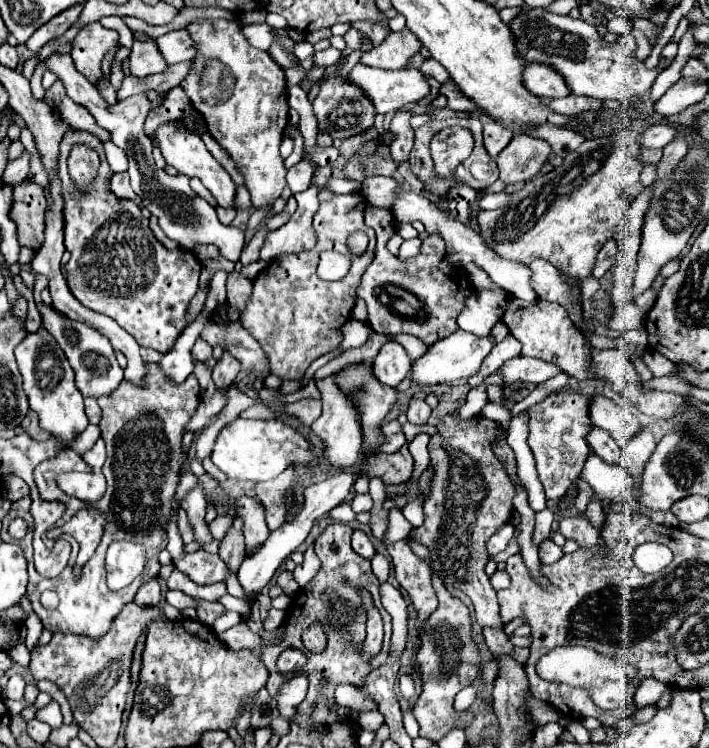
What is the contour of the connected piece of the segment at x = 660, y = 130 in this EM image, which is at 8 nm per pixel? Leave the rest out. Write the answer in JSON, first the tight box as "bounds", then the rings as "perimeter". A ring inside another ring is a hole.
{"bounds":[639,123,677,149],"perimeter":[[[669,123],[649,125],[639,137],[639,145],[645,149],[663,149],[675,137],[675,133],[677,133],[677,129]]]}

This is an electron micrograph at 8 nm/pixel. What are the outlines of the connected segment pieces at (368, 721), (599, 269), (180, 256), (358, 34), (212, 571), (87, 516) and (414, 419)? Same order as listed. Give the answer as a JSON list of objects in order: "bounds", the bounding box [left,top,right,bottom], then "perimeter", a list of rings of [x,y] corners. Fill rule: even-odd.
[{"bounds":[359,710,384,732],"perimeter":[[[378,710],[359,713],[359,724],[362,729],[376,732],[384,723],[384,717]]]},{"bounds":[593,239,617,279],"perimeter":[[[609,239],[603,249],[597,253],[597,261],[593,265],[593,277],[601,279],[615,263],[615,257],[617,257],[617,241],[615,239]]]},{"bounds":[59,129,201,353],"perimeter":[[[69,129],[61,141],[59,177],[65,199],[65,247],[71,253],[65,265],[65,277],[75,299],[91,311],[115,319],[139,345],[159,353],[169,353],[181,331],[195,319],[189,317],[189,303],[199,285],[201,261],[191,251],[169,251],[149,229],[149,221],[141,215],[135,201],[119,199],[111,193],[107,179],[111,168],[101,141],[87,131]],[[75,145],[87,145],[99,153],[98,175],[91,187],[79,191],[67,171],[67,159]]]},{"bounds":[341,28,373,56],"perimeter":[[[351,28],[347,33],[344,35],[344,40],[346,42],[346,48],[341,52],[342,55],[348,56],[352,51],[355,50],[362,50],[364,52],[369,51],[373,48],[371,42],[366,44],[362,43],[362,38],[366,36],[359,30],[355,30]]]},{"bounds":[167,499,246,598],"perimeter":[[[173,499],[171,517],[167,521],[167,551],[171,553],[175,567],[183,571],[197,585],[211,585],[211,583],[225,581],[229,595],[246,598],[237,576],[227,569],[227,565],[221,561],[219,555],[211,555],[205,551],[183,553],[183,541],[177,531],[177,511],[179,511],[179,503],[177,499]]]},{"bounds":[47,507,105,579],"perimeter":[[[85,507],[85,509],[77,511],[63,527],[55,527],[55,529],[47,531],[49,537],[59,537],[61,533],[67,533],[79,543],[79,555],[73,565],[75,579],[81,575],[81,569],[87,563],[87,559],[95,553],[95,549],[103,537],[103,527],[105,527],[103,513],[99,513],[93,507]]]},{"bounds":[407,399,431,425],"perimeter":[[[411,399],[407,409],[407,419],[415,425],[425,425],[431,415],[431,407],[423,399]]]}]

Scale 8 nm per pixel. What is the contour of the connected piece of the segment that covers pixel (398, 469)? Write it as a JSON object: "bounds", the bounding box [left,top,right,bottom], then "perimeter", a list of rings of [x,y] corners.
{"bounds":[363,442,413,485],"perimeter":[[[406,442],[395,455],[371,455],[363,461],[363,475],[373,479],[379,477],[383,485],[393,485],[407,481],[413,473],[413,457]]]}

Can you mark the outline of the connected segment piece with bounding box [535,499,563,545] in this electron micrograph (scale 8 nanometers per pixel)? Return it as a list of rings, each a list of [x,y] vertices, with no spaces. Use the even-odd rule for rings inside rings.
[[[559,499],[555,507],[551,507],[551,509],[543,509],[543,511],[539,511],[539,513],[537,513],[537,523],[535,523],[535,543],[537,543],[537,545],[539,545],[545,537],[549,537],[549,535],[551,535],[553,515],[555,515],[555,511],[559,509],[559,505],[561,505],[561,503],[563,503],[563,499]]]

